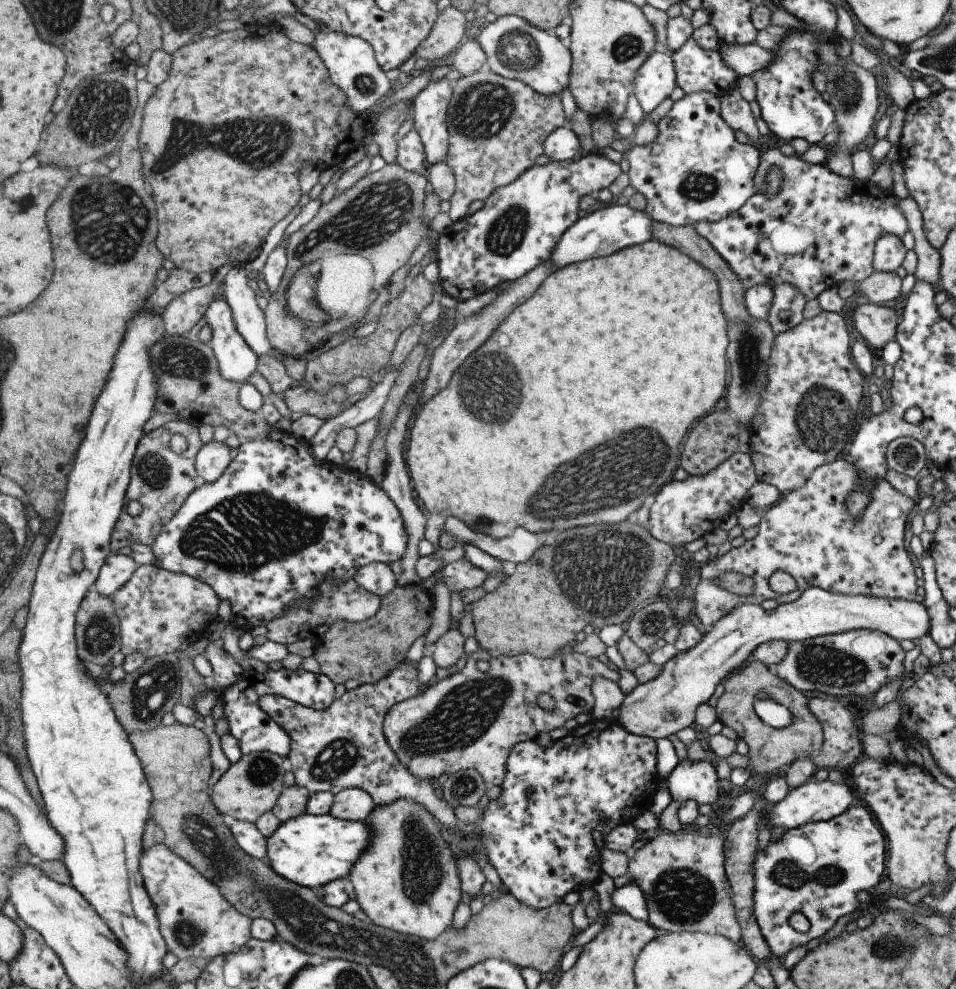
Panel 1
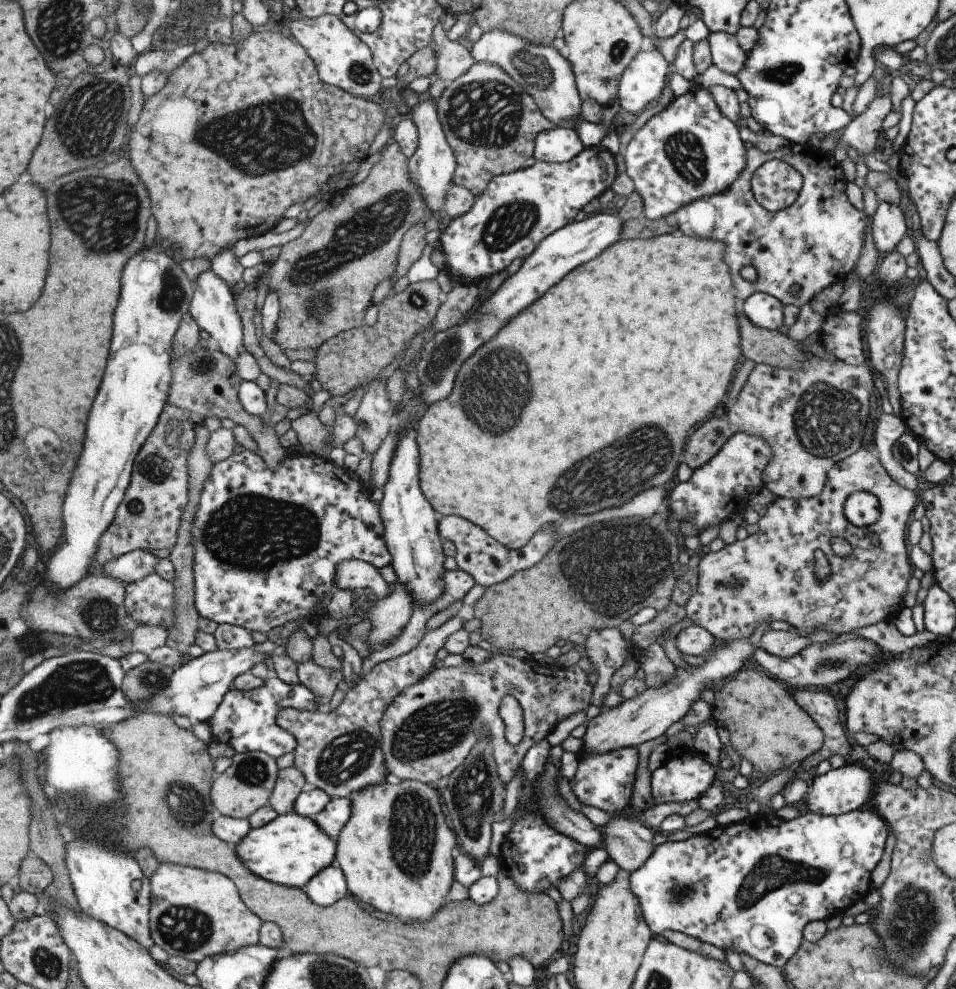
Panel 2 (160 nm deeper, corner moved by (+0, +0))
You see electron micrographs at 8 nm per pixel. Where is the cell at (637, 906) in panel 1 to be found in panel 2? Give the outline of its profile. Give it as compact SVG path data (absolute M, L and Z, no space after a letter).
M855 809L835 816L804 812L801 816L788 821L774 816L764 817L762 819L749 816L739 822L715 825L711 830L704 833L697 833L682 841L658 841L657 846L645 859L645 862L631 872L628 883L631 892L639 901L642 919L647 923L651 934L660 936L661 931L665 929L683 932L687 936L697 938L700 942L707 942L707 944L713 944L717 948L721 948L722 950L728 949L737 954L744 953L759 962L781 969L800 945L802 941L801 930L803 930L803 926L807 922L821 919L826 921L837 914L842 914L843 911L852 904L855 904L855 902L863 901L867 892L872 888L871 871L877 866L879 858L883 854L885 838L887 838L888 834L888 824L875 810Z

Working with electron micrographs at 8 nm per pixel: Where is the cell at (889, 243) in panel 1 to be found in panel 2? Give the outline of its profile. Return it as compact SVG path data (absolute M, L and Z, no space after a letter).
M885 201L879 202L873 213L871 230L876 250L886 254L894 250L895 244L905 234L910 233L899 207Z

